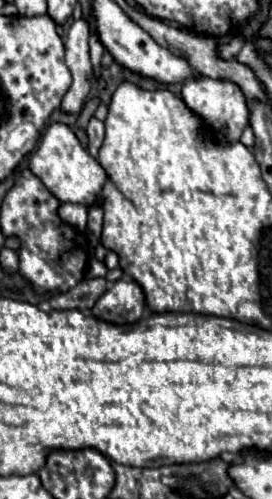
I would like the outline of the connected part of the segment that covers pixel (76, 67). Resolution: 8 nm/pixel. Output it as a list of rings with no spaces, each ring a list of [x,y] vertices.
[[[85,17],[73,21],[65,41],[65,61],[73,75],[73,83],[63,97],[61,109],[79,113],[93,83],[93,65],[89,59],[89,21]]]

